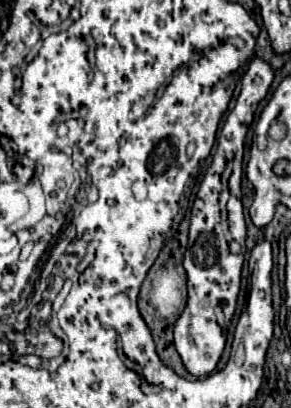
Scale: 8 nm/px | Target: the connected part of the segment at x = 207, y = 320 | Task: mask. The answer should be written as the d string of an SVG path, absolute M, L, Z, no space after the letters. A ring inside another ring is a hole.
M252 59L249 70L241 82L241 94L235 108L223 122L217 152L205 178L199 186L199 192L191 210L191 228L189 228L189 246L185 252L185 272L187 272L187 306L179 320L175 322L175 348L189 374L203 378L209 376L225 348L225 326L235 314L238 294L241 286L241 270L245 258L245 218L241 204L241 174L243 174L243 144L247 130L253 122L257 104L267 96L273 82L273 70L267 62ZM237 244L237 252L233 252Z

